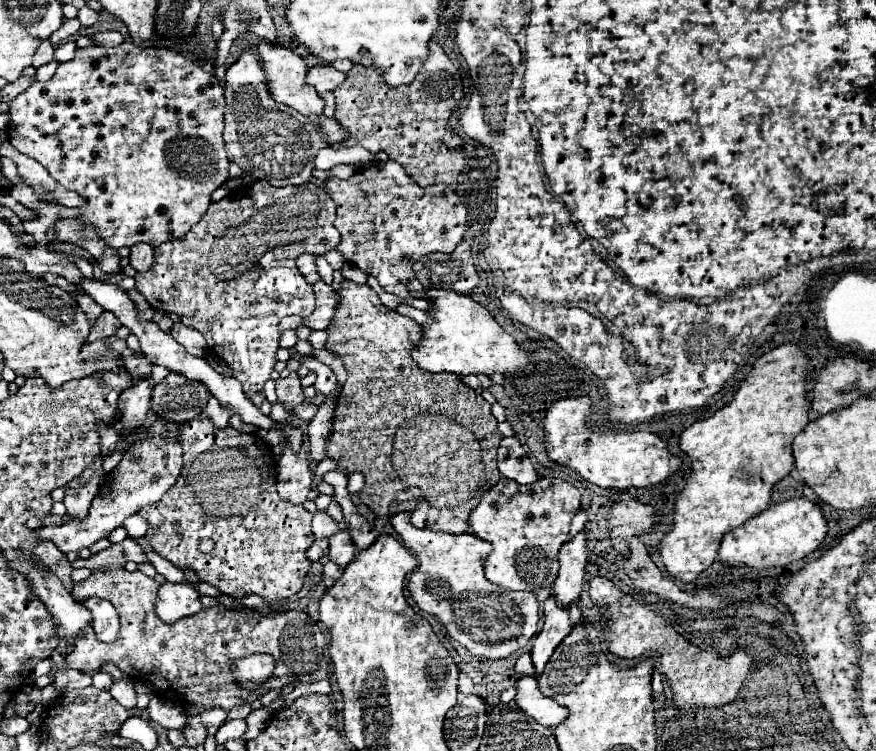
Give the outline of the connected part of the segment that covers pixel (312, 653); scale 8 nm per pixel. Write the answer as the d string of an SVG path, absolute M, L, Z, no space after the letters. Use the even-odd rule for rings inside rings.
M124 568L98 570L98 572L92 572L88 580L74 584L72 596L78 604L84 604L88 598L110 600L110 604L118 610L118 616L120 616L120 632L114 644L106 644L106 642L100 642L94 636L94 630L88 626L84 632L80 632L80 636L74 642L74 650L66 656L68 668L78 672L94 672L94 670L100 670L100 666L104 664L114 664L132 680L146 680L154 684L158 696L162 698L170 698L170 700L186 702L194 706L220 706L226 712L232 706L242 702L242 698L238 698L238 692L242 690L242 686L230 680L230 668L228 668L230 660L238 656L266 652L276 658L274 676L266 684L262 684L262 688L282 688L290 682L316 682L328 676L330 658L326 652L326 636L310 620L308 614L296 612L296 610L280 610L280 612L272 612L270 616L262 616L254 610L227 610L222 604L217 603L214 607L202 609L197 614L186 617L186 620L180 620L178 624L166 624L154 612L154 602L159 586L156 580L144 576L142 572L138 570L128 572Z

